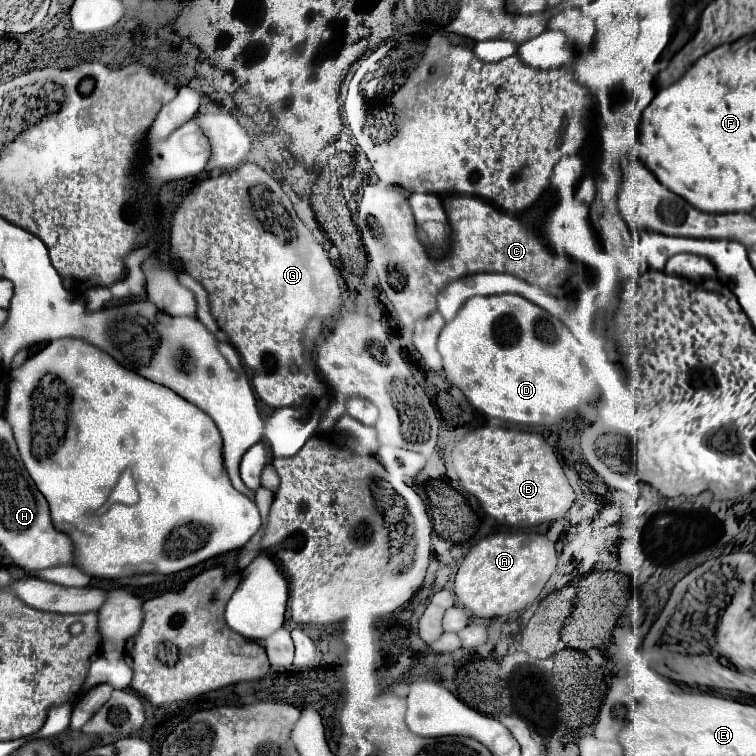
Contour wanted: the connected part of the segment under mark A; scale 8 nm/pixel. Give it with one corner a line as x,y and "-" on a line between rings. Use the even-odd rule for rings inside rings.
496,531
480,539
468,555
462,559
454,579
454,595
458,603
474,617
502,617
516,611
524,611
530,605
556,571
554,543
540,533
522,531

